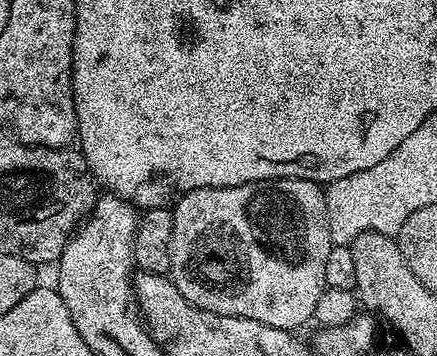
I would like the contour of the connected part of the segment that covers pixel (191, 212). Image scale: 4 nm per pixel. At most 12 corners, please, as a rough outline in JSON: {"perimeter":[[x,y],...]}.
{"perimeter":[[322,184],[204,187],[168,276],[211,313],[293,331],[326,288]]}

